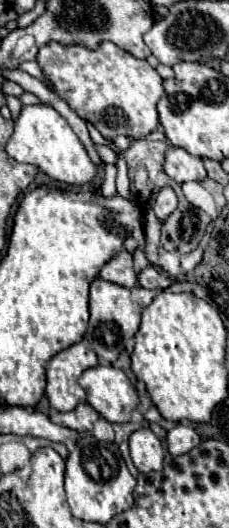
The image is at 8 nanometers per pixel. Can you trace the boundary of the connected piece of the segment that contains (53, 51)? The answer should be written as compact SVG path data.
M53 41L39 49L37 63L39 63L45 79L51 81L57 97L61 97L83 121L89 121L105 139L115 139L117 135L141 139L159 127L155 105L163 97L163 79L145 59L133 57L125 49L117 47L115 43L101 41L97 45L97 49L89 49L81 43L63 45L63 43Z

